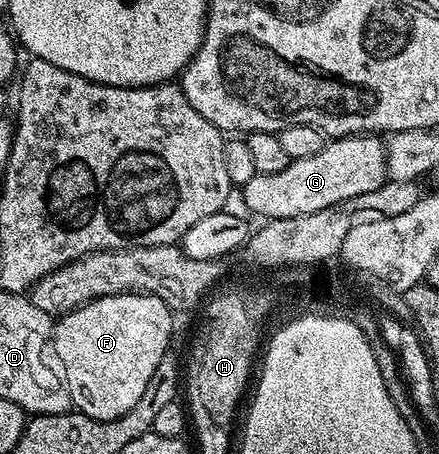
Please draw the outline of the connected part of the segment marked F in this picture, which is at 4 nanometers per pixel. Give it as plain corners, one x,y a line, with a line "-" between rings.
110,295
89,301
68,315
58,316
53,327
55,355
61,357
63,380
67,382
72,408
97,421
119,419
141,401
157,365
169,354
171,330
176,316
159,295

